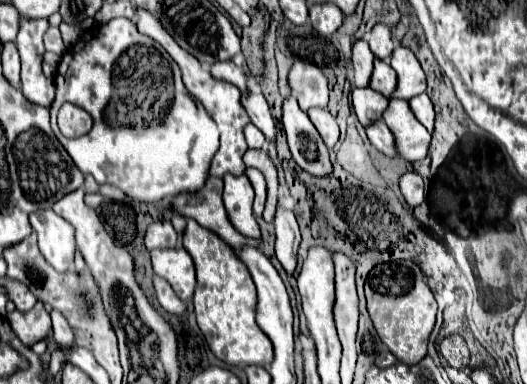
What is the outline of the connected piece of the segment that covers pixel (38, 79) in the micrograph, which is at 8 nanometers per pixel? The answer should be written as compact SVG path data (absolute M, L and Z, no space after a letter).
M21 18L17 48L21 54L21 90L25 98L39 106L51 106L55 98L55 84L52 78L43 76L43 36L49 28L47 20Z

